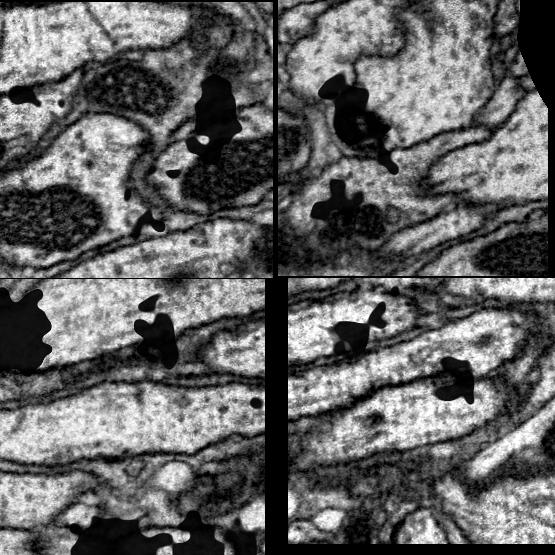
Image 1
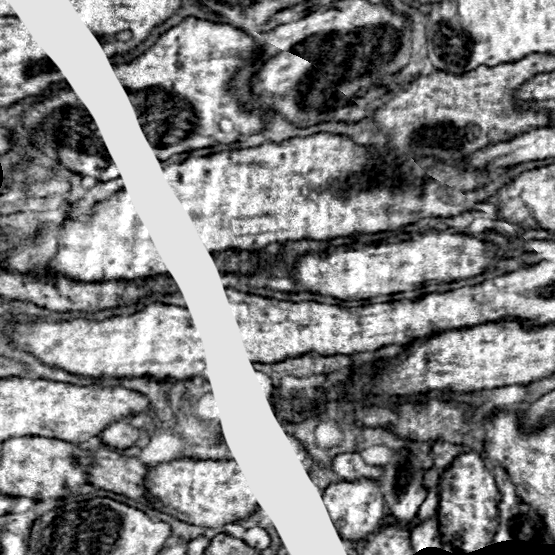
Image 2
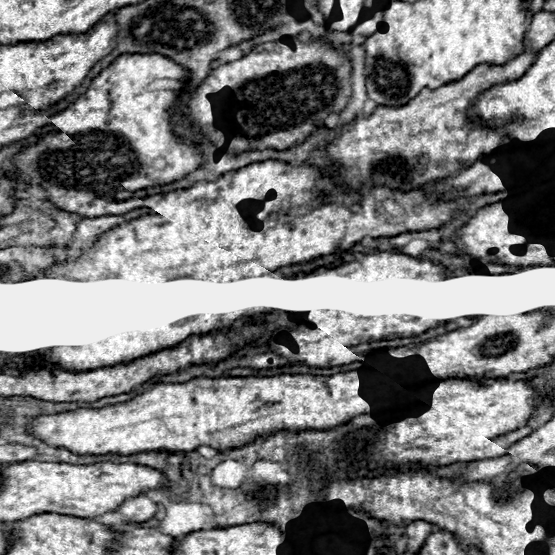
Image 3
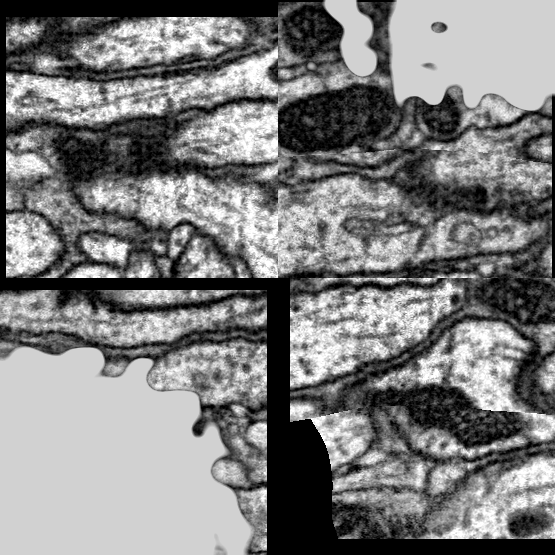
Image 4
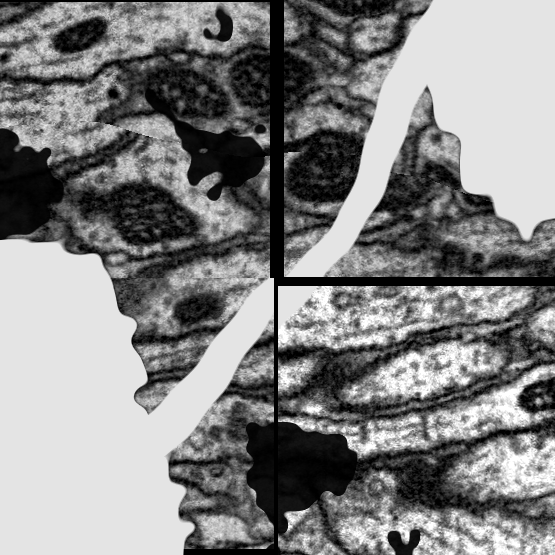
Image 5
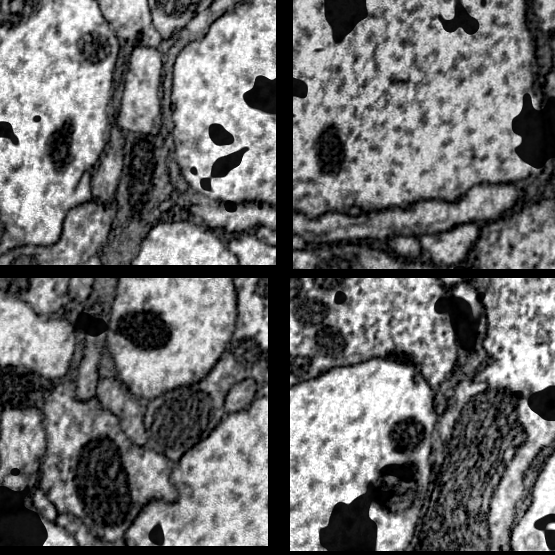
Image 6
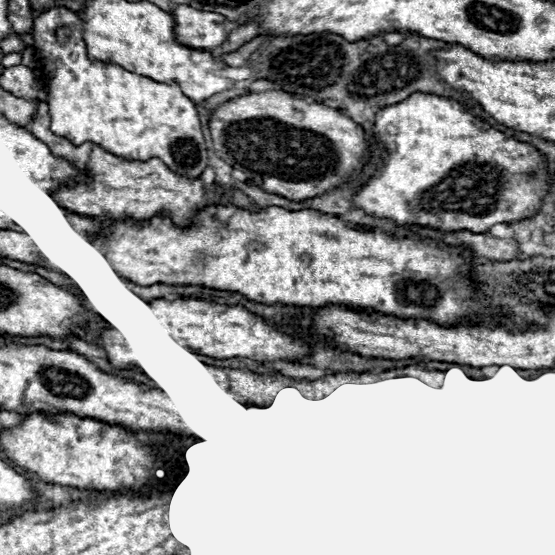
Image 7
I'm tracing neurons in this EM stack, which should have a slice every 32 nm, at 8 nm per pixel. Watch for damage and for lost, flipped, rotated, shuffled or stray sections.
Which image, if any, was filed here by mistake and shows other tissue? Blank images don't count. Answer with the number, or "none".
6

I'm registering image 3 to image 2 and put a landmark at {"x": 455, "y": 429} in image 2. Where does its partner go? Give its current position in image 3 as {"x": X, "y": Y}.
{"x": 428, "y": 506}

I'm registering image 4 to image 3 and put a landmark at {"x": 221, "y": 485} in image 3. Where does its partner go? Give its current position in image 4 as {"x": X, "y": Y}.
{"x": 251, "y": 445}

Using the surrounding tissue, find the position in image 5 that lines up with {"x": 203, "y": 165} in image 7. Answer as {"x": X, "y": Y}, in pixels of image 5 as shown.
{"x": 460, "y": 204}

